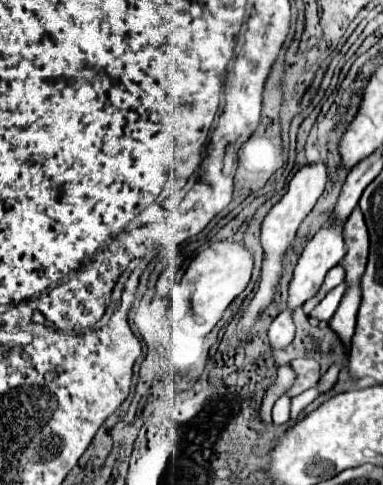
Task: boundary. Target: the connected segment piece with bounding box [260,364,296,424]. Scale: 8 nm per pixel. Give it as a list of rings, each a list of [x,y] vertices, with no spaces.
[[[289,364],[282,366],[281,371],[282,372],[279,372],[278,368],[277,379],[275,380],[273,385],[271,385],[269,389],[267,389],[265,397],[263,397],[260,419],[265,424],[269,424],[272,422],[272,408],[274,402],[276,402],[278,398],[286,393],[288,388],[292,386],[296,379],[295,372]]]

